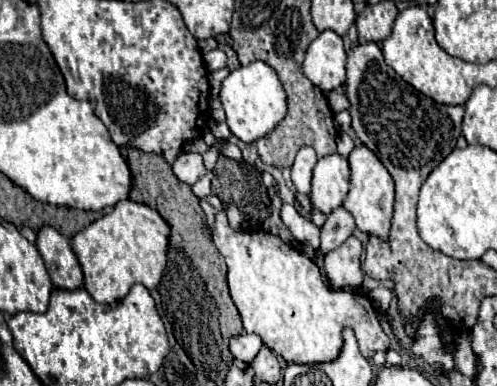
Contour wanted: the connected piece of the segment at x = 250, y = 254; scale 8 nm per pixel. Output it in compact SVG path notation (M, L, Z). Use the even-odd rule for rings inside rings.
M225 210L217 212L211 234L227 264L229 292L241 314L243 328L249 334L259 334L263 344L267 344L277 356L283 356L287 364L335 360L343 346L343 326L353 326L359 348L367 360L371 360L377 350L389 348L389 338L375 318L371 300L355 290L335 290L325 284L319 266L287 246L279 236L262 229L255 232L235 230L229 226Z

